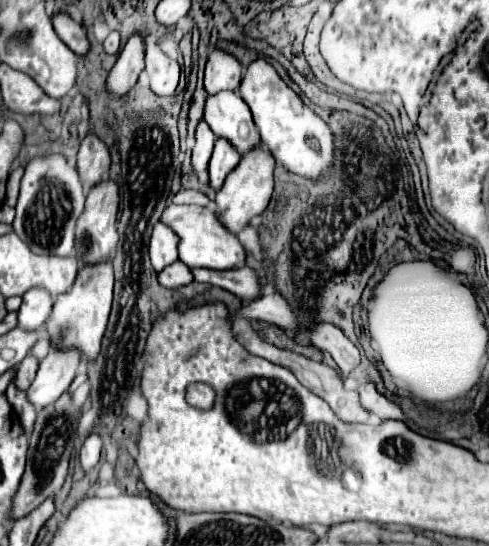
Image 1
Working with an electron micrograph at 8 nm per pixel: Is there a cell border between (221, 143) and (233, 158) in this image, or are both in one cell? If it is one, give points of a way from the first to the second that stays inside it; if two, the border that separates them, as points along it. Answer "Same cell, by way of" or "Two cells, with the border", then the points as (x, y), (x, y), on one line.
Same cell, by way of (229, 150)

